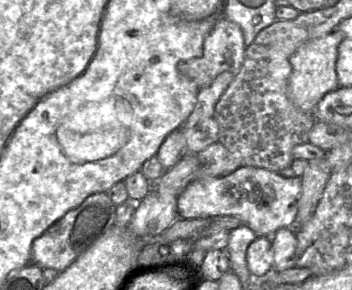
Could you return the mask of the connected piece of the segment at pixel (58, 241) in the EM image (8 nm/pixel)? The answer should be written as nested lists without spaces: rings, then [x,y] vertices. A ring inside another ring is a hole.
[[[107,192],[89,195],[79,206],[69,210],[32,243],[32,262],[41,268],[62,272],[98,238],[115,225],[116,205]]]

